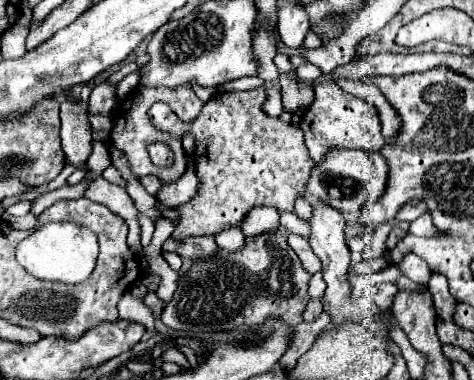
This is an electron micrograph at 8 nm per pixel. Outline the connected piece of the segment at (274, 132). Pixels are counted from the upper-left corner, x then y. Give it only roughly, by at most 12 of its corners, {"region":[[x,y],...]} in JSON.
{"region":[[266,90],[222,92],[189,124],[196,196],[172,238],[240,226],[254,206],[292,210],[312,160]]}

